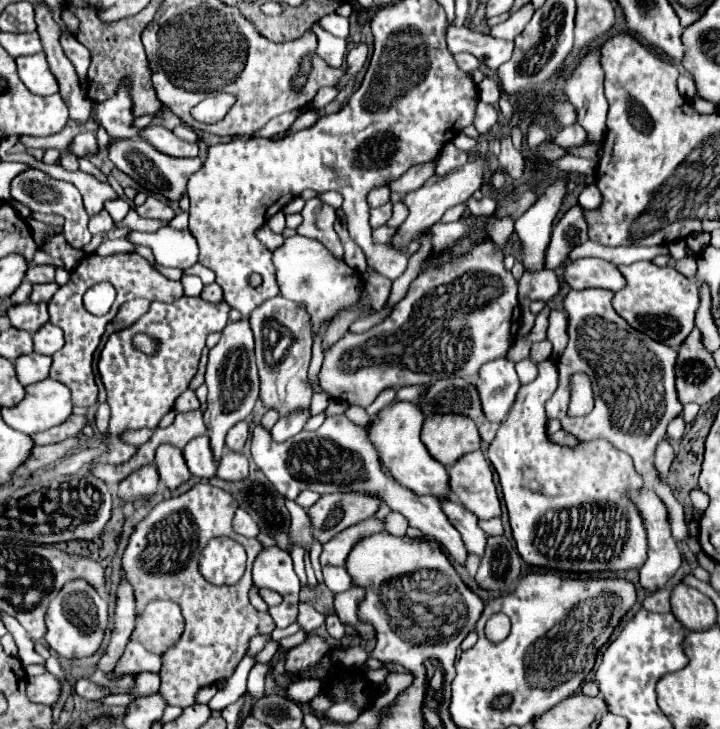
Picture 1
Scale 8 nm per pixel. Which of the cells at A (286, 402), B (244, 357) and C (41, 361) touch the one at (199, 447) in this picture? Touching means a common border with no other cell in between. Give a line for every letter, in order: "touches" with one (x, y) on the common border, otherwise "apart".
A: apart
B: touches (210, 448)
C: apart

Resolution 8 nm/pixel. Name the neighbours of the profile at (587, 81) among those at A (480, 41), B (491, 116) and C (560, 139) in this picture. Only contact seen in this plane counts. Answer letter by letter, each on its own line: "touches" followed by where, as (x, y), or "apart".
A: apart
B: apart
C: touches (584, 132)

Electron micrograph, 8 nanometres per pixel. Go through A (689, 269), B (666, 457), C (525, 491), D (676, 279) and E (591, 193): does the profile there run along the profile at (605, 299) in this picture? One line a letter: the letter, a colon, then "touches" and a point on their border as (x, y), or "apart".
A: apart
B: touches (654, 452)
C: touches (619, 449)
D: touches (636, 329)
E: apart

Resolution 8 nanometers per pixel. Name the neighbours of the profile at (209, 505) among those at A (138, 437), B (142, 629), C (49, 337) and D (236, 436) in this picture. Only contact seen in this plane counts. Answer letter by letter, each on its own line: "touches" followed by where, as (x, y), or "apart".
A: apart
B: touches (181, 615)
C: apart
D: apart

